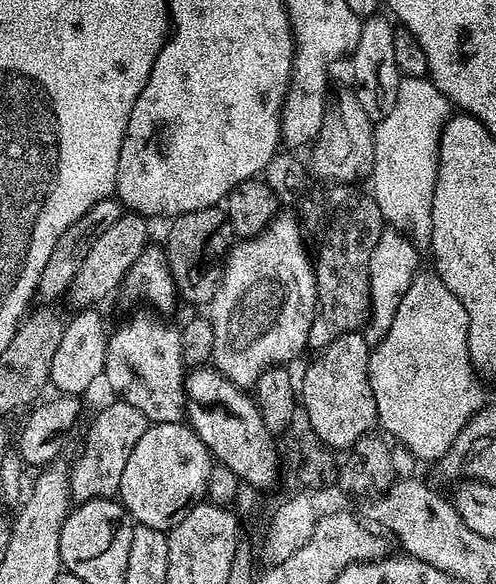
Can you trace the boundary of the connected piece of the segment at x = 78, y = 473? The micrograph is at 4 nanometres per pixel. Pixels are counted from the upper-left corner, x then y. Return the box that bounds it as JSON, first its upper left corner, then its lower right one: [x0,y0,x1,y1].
[70,401,148,504]

